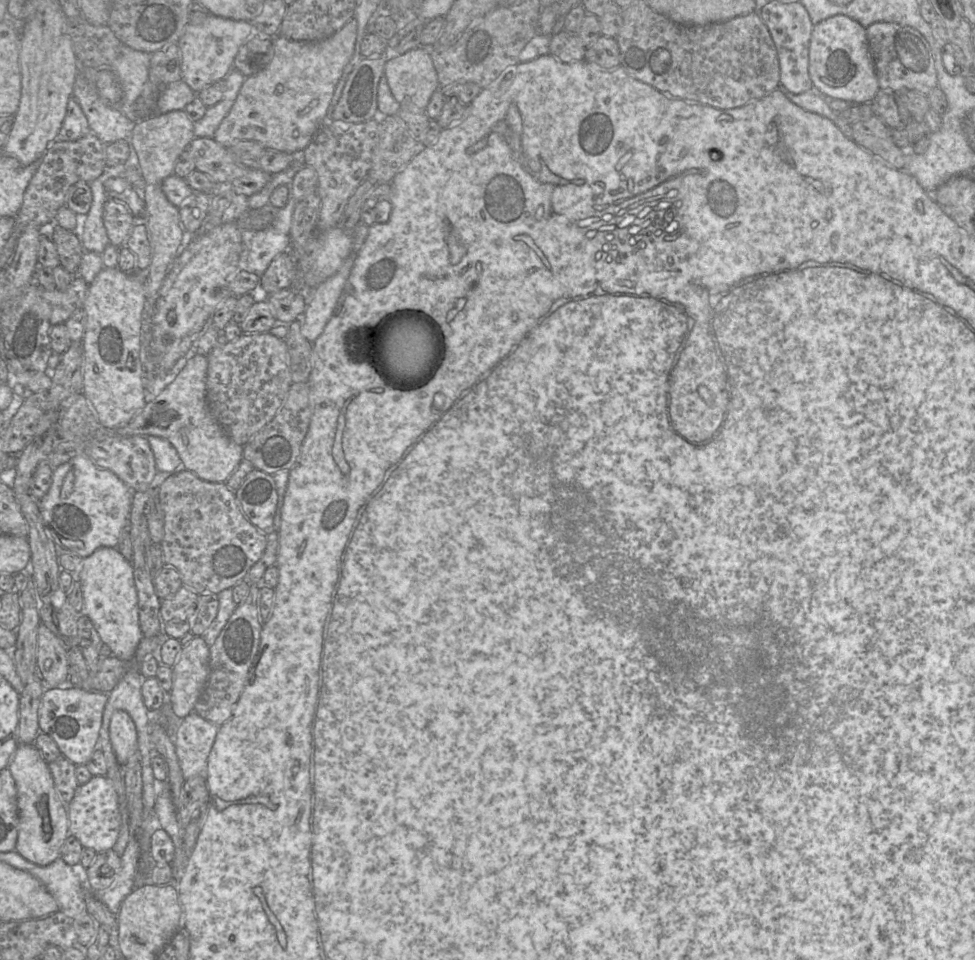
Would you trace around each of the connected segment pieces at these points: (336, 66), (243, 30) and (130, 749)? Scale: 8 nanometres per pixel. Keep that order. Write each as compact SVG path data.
M352 18L339 31L321 41L293 41L280 34L273 38L273 55L269 63L258 73L246 77L239 94L213 139L225 148L241 140L256 141L266 149L301 156L304 149L325 124L326 114L334 90L344 67L351 60L357 38L357 21Z
M209 14L201 24L188 23L177 43L180 52L181 80L196 94L207 86L223 80L233 68L239 48L254 33L255 29L250 21L236 21L213 14Z
M117 710L113 713L109 736L117 762L124 766L128 759L138 750L136 726L127 712Z

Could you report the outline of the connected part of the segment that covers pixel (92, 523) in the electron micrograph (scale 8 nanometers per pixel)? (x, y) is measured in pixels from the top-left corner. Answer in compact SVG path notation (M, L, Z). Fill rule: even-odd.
M85 454L71 457L67 463L54 468L51 486L47 494L38 501L38 507L44 526L56 545L58 557L62 554L75 554L86 558L102 547L117 548L121 532L129 523L132 493L113 472L98 468Z

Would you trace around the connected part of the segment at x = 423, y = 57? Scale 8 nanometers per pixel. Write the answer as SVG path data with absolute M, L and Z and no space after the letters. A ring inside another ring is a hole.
M424 47L387 60L383 75L398 104L414 113L425 111L434 91L441 88L429 49Z

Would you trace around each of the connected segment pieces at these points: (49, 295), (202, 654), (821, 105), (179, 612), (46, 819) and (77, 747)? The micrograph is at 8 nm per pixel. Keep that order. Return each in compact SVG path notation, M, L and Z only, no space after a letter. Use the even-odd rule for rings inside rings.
M74 275L65 290L45 290L40 287L40 296L50 309L51 326L65 324L67 319L79 308L82 308L89 284Z
M194 637L191 643L183 648L178 660L173 665L173 684L167 695L172 709L177 717L184 719L191 712L195 712L195 704L206 686L209 676L210 647L202 637Z
M784 87L781 89L784 95L794 104L807 111L829 118L839 127L845 136L852 138L852 124L847 123L840 117L839 114L829 106L827 98L818 93L815 89L800 94L794 94Z
M182 586L173 596L161 600L160 619L165 636L181 639L191 633L198 597L196 592Z
M19 744L8 767L15 781L18 803L18 836L15 850L28 861L46 866L60 857L61 847L69 834L67 805L61 801L55 789L48 763L33 744Z
M52 688L47 690L39 708L40 732L49 735L62 755L75 765L85 765L98 748L102 717L108 694L81 688Z

